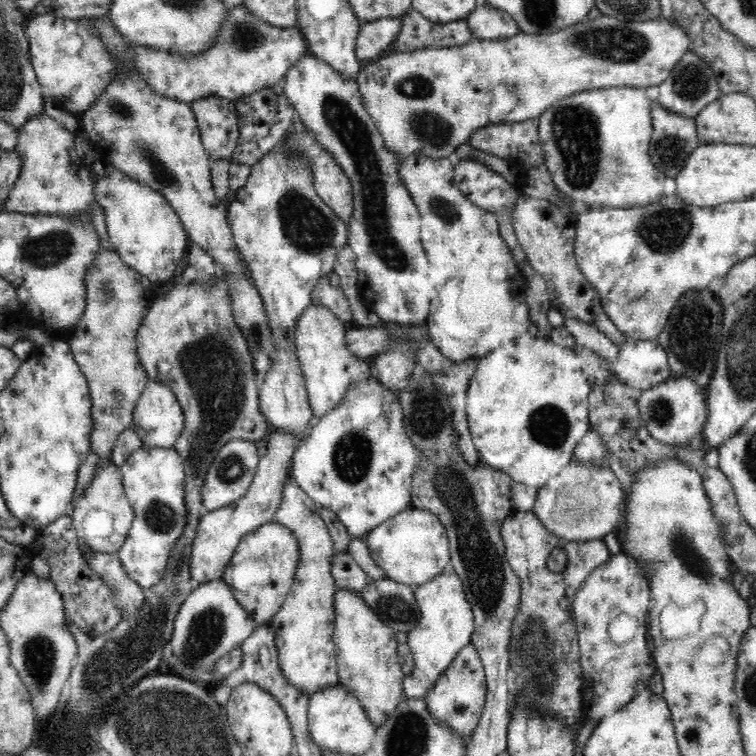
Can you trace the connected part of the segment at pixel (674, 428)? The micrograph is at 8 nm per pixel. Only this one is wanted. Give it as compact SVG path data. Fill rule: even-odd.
M671 376L653 388L642 391L637 404L642 422L646 423L651 437L671 446L690 444L694 434L702 433L708 418L705 394L706 390L698 388L698 384L686 376Z

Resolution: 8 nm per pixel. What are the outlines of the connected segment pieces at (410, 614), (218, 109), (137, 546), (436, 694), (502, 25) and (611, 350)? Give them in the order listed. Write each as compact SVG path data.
M388 578L370 580L360 592L378 618L395 632L408 634L419 621L414 587Z
M214 95L193 100L191 107L209 159L231 160L239 139L239 104Z
M142 445L125 460L119 471L134 519L127 539L117 553L118 559L122 561L126 575L148 591L162 580L168 556L186 528L188 510L184 501L184 465L174 447L150 448Z
M470 642L446 668L442 676L436 679L434 686L425 696L429 713L439 722L451 728L462 738L468 739L478 726L485 702L487 684L482 661L475 646Z
M487 2L478 4L466 19L475 39L506 40L521 32L510 14L491 7Z
M566 318L562 326L572 334L576 343L598 352L608 364L616 362L621 351L620 346L613 343L596 326L586 324L585 321L578 320L578 318Z

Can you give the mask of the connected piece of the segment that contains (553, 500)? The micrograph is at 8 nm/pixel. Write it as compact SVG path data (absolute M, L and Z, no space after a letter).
M573 458L538 489L533 512L544 527L559 539L589 541L603 538L615 530L622 497L620 481L608 465L594 466Z

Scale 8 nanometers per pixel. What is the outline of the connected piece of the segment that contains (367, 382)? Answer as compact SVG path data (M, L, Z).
M374 372L351 387L337 408L320 417L310 436L302 440L295 451L290 468L291 481L298 483L321 508L334 512L347 526L352 538L364 537L382 522L410 507L412 477L423 456L405 433L403 421L400 392L394 393L382 386Z

